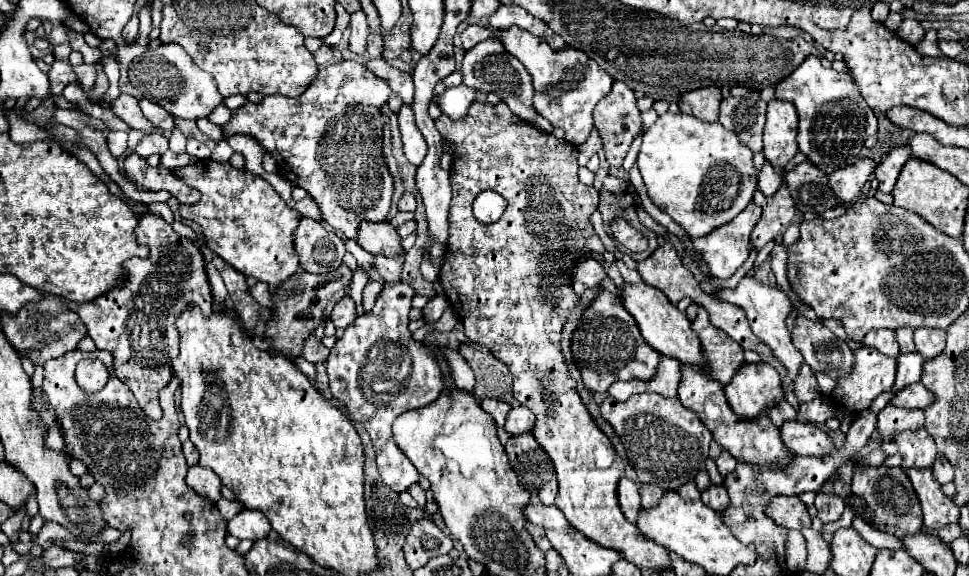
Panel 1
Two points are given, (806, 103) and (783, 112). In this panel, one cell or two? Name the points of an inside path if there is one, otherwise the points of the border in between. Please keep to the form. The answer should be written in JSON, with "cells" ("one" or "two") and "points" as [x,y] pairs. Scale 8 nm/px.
{"cells":"two","points":[[775,99],[781,101],[788,101],[789,103],[793,103],[793,105],[796,107],[798,113],[798,133],[796,140],[798,143],[799,151]]}

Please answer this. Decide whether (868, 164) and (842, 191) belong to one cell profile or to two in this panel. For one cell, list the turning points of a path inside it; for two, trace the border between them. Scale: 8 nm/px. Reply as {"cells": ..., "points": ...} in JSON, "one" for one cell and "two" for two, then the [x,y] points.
{"cells":"one","points":[[853,177]]}

